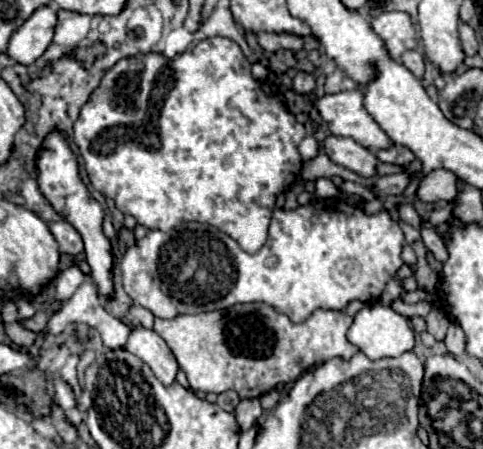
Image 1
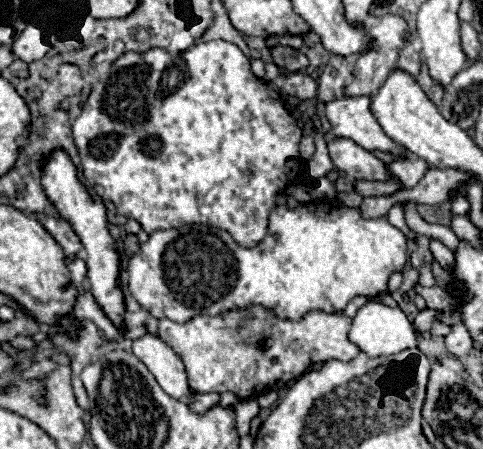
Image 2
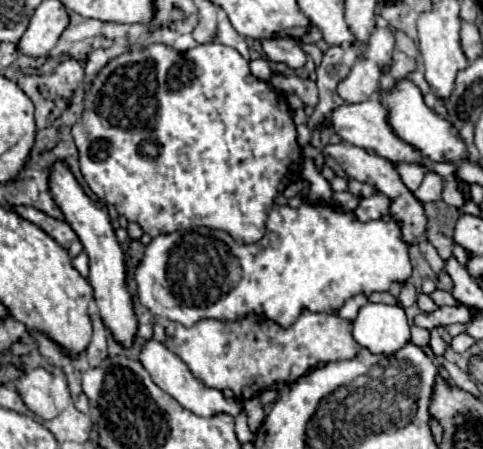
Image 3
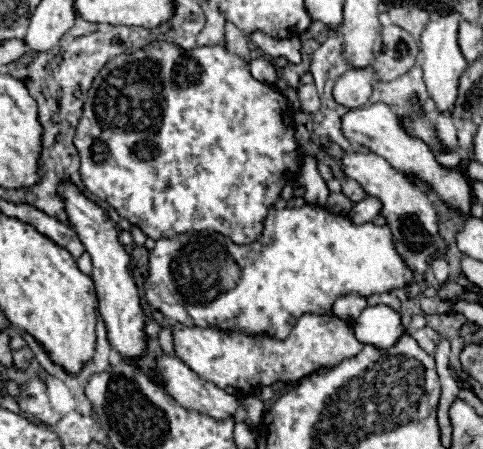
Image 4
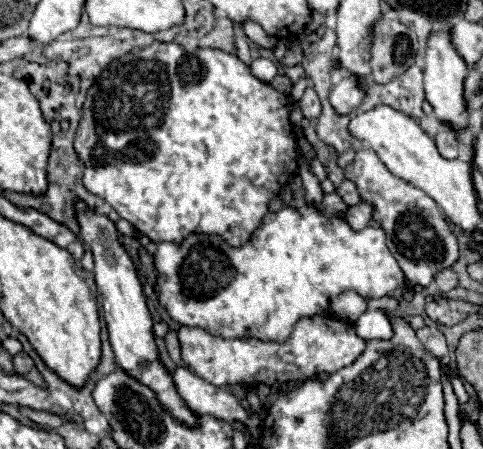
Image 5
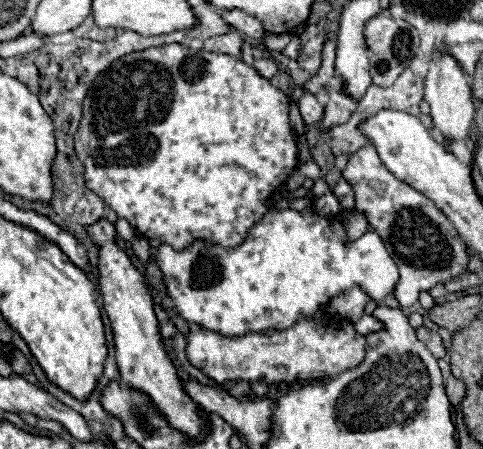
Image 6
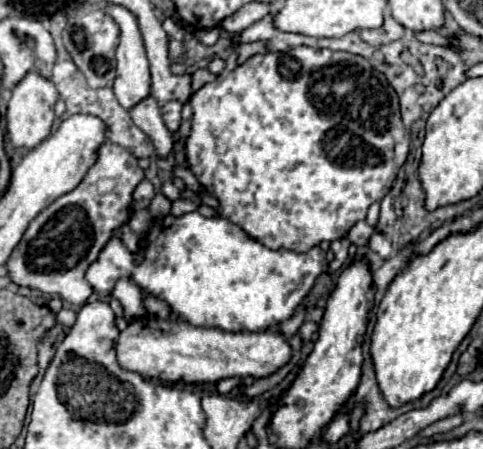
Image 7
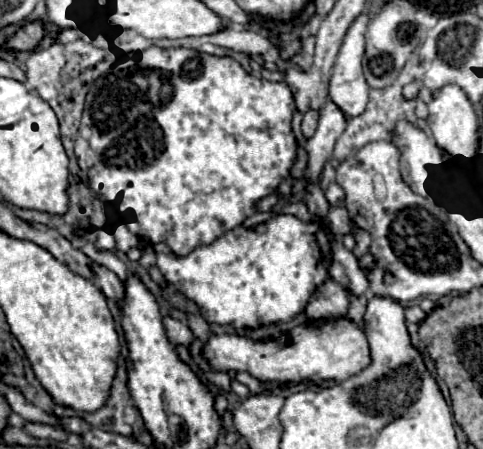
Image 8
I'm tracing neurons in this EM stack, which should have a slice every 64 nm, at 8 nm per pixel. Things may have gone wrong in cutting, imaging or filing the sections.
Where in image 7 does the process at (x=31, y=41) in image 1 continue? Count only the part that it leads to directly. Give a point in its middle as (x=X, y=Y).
(x=412, y=3)

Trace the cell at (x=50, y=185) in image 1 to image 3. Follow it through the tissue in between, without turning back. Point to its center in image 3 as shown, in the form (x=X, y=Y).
(x=108, y=265)

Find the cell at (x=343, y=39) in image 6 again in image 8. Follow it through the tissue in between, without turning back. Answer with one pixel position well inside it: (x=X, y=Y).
(x=349, y=91)

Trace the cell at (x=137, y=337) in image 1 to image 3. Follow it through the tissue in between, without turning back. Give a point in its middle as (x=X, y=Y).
(x=166, y=368)

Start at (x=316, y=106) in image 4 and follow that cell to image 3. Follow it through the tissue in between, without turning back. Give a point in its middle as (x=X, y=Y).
(x=307, y=89)

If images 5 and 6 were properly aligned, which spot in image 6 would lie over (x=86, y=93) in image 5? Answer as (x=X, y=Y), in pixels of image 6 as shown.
(x=86, y=93)

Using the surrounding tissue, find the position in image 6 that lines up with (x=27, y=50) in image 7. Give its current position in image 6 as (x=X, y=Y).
(x=455, y=50)

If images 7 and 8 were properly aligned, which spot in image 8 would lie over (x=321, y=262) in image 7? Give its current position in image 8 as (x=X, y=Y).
(x=161, y=262)

